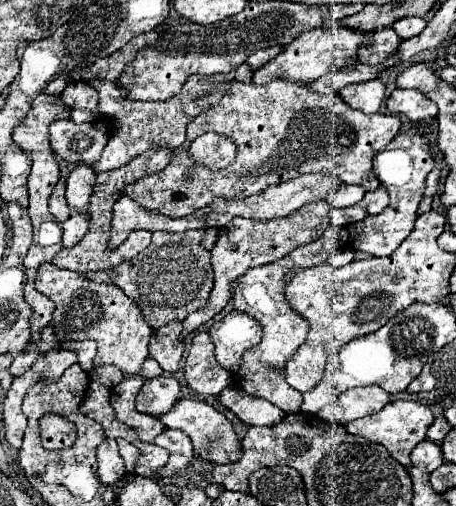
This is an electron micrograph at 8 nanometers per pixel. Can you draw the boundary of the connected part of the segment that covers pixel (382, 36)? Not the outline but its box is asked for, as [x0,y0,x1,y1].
[358,28,402,66]

